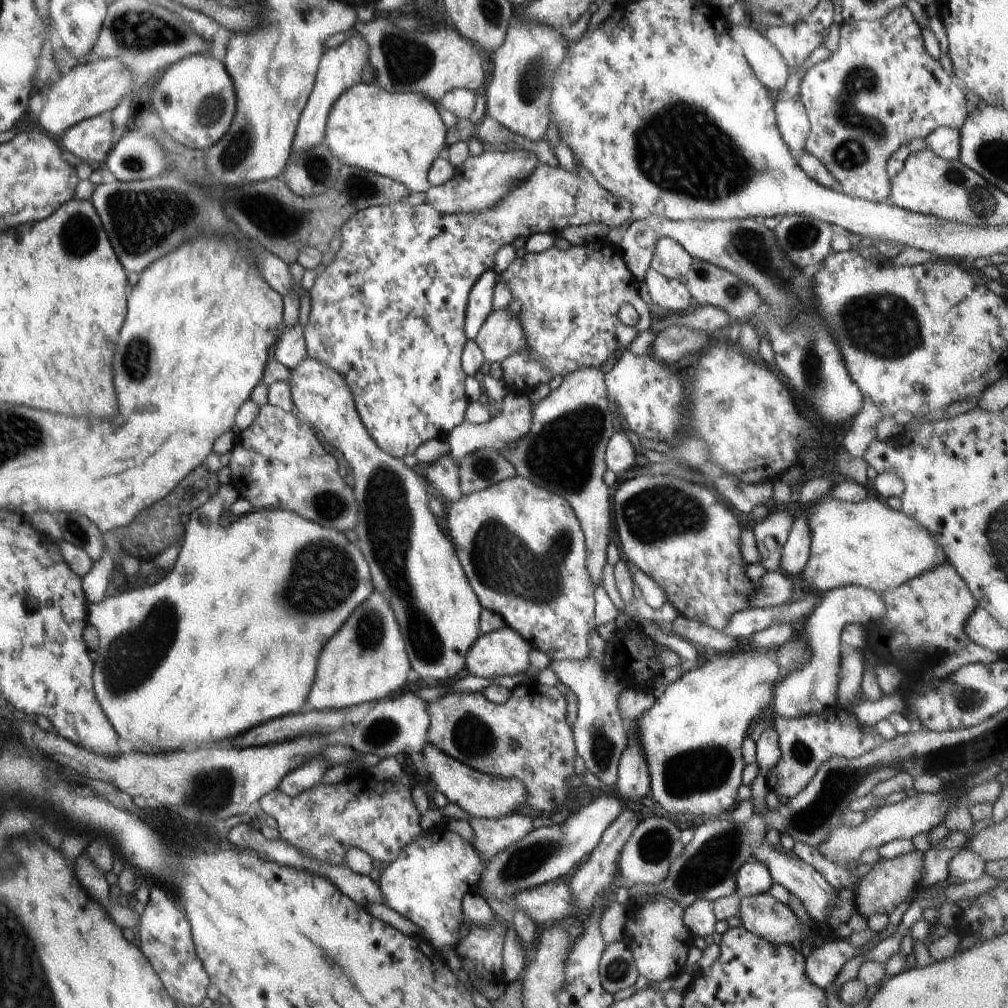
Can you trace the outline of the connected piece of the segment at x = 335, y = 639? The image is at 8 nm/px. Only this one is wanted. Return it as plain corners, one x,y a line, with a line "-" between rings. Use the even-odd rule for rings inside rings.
378,590
362,602
346,624
323,646
307,701
314,711
337,711
374,703
404,688
411,669
398,621
387,598

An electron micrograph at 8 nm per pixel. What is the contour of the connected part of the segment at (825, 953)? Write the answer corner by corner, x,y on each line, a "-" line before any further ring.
835,938
812,952
805,958
805,971
818,988
828,990
841,968
854,956
864,954
861,947
853,947
848,940

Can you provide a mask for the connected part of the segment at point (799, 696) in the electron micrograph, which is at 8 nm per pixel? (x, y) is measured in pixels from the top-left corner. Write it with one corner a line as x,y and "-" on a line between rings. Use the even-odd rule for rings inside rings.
858,585
840,587
824,594
820,604
805,618
802,636
811,648
811,663
801,671
792,673
776,685
771,710
774,717
793,719
811,714
822,714
826,709
837,706
837,686
843,645
842,629
850,623
879,624
887,613
881,596
873,590

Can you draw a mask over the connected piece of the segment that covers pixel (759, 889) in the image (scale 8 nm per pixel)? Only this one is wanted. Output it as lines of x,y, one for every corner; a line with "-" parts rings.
756,860
746,861
736,873
735,890
740,898
768,893
772,884
768,869

